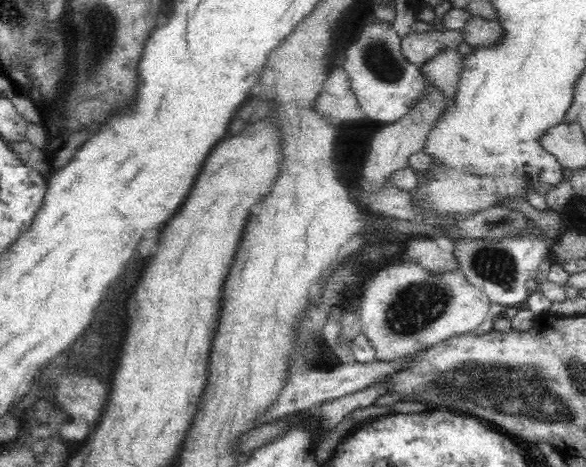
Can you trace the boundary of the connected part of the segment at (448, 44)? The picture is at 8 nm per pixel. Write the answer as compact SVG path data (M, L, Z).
M431 26L427 32L411 31L406 35L401 41L401 53L409 63L422 67L427 61L431 61L441 48L456 49L463 41L460 31L437 31Z

